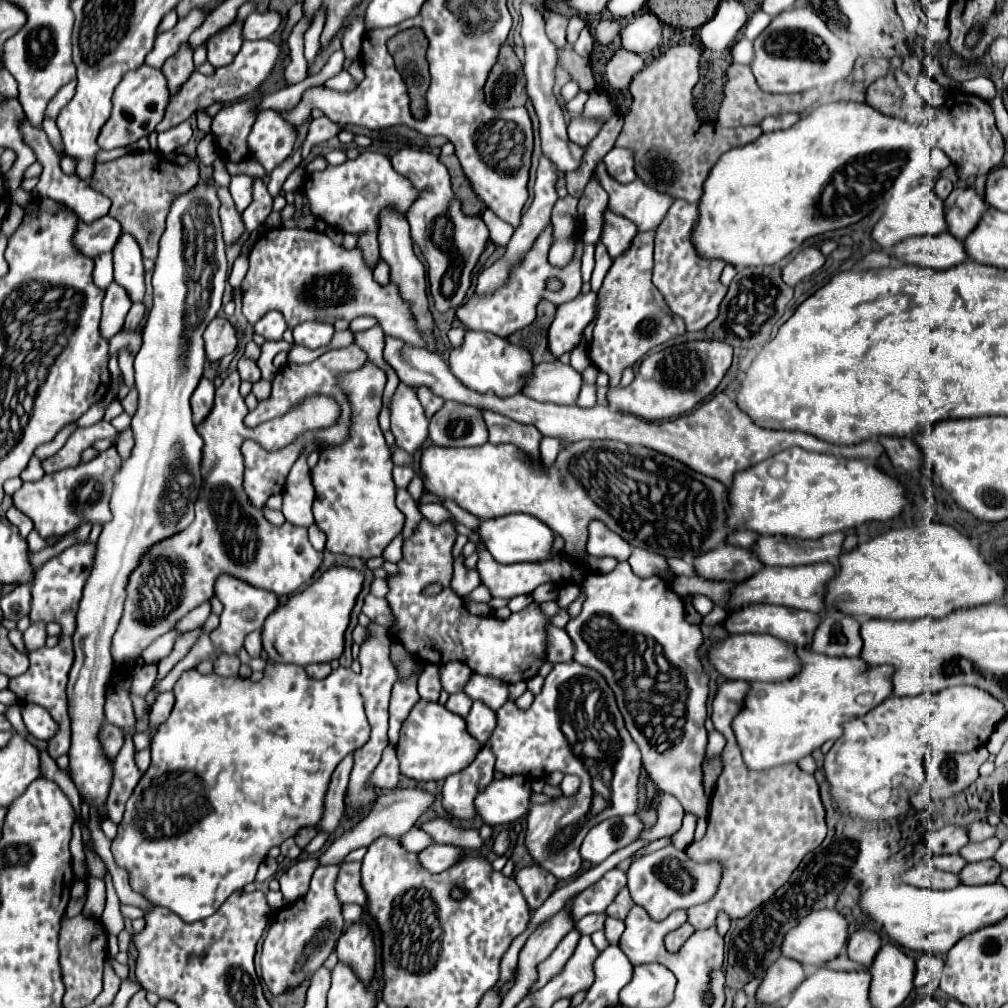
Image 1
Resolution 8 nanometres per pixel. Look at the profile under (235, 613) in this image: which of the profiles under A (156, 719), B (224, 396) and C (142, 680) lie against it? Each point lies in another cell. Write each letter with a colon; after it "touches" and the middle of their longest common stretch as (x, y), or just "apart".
A: touches (152, 705)
B: touches (245, 581)
C: touches (150, 689)

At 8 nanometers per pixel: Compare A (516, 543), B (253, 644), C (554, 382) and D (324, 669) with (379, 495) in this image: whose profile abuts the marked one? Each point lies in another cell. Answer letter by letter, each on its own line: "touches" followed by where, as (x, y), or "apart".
A: apart
B: apart
C: apart
D: apart

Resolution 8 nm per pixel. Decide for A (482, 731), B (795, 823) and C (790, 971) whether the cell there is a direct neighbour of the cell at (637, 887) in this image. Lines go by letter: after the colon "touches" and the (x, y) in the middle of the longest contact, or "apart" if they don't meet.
A: apart
B: touches (717, 882)
C: apart

